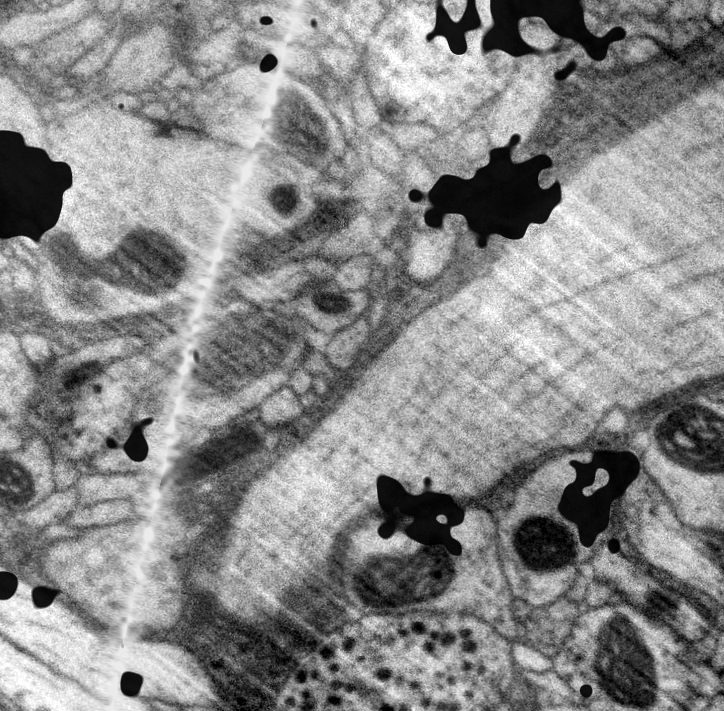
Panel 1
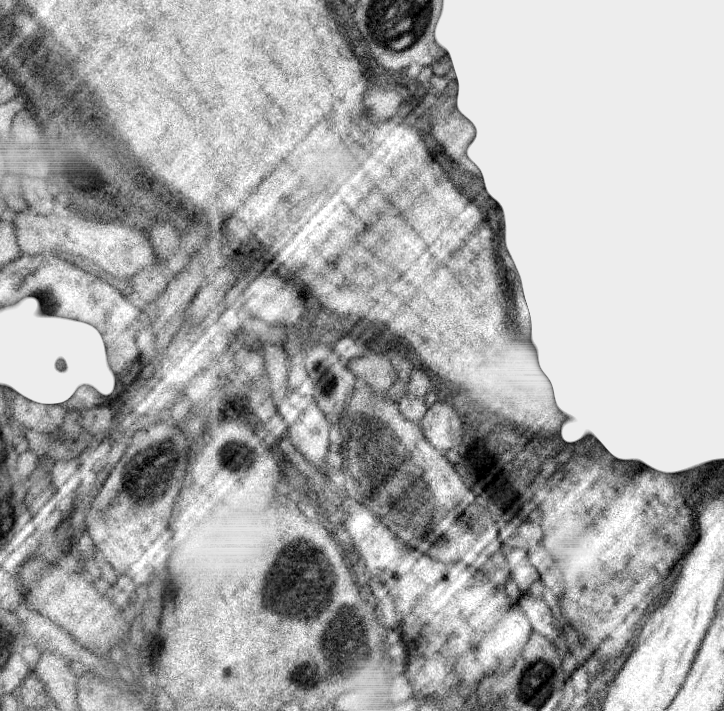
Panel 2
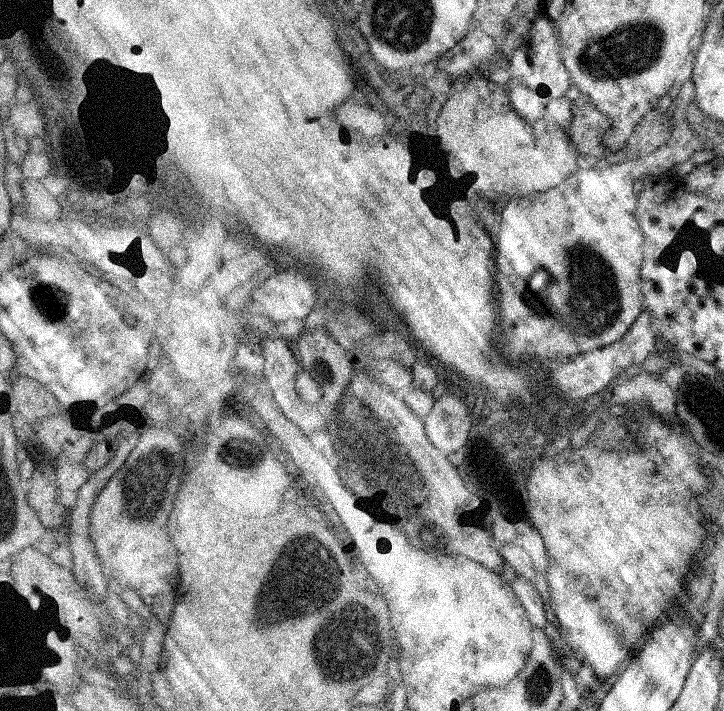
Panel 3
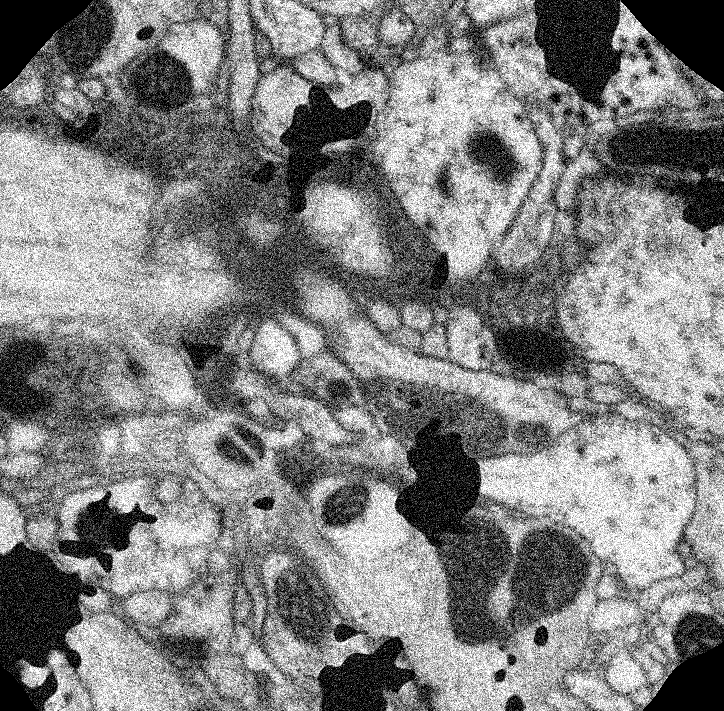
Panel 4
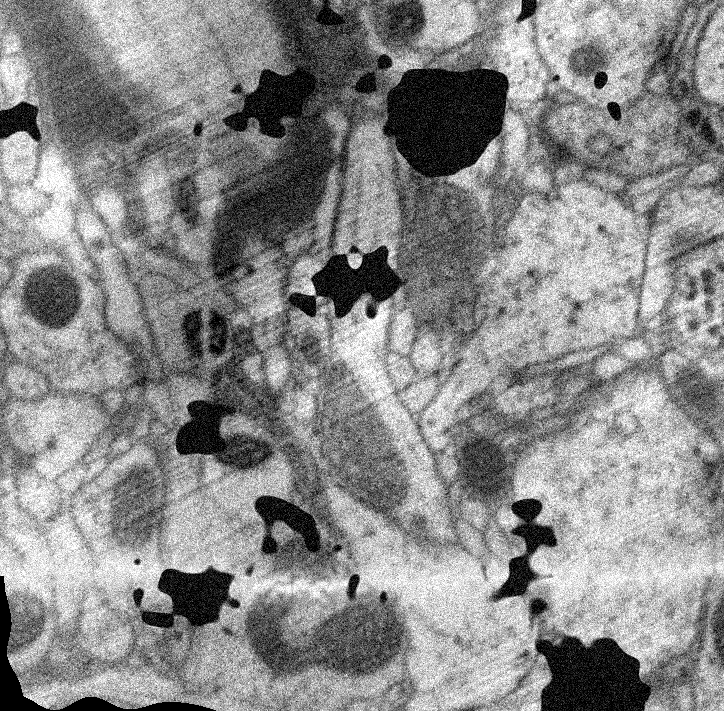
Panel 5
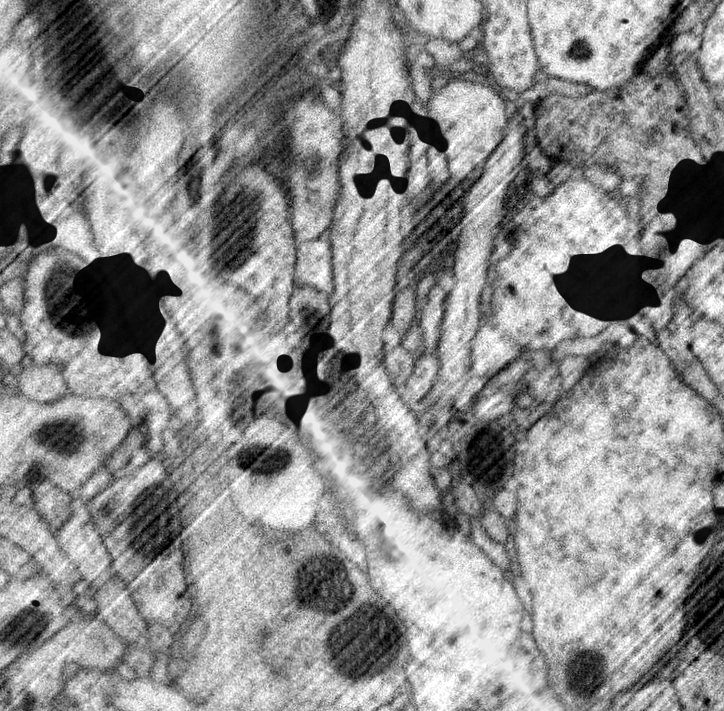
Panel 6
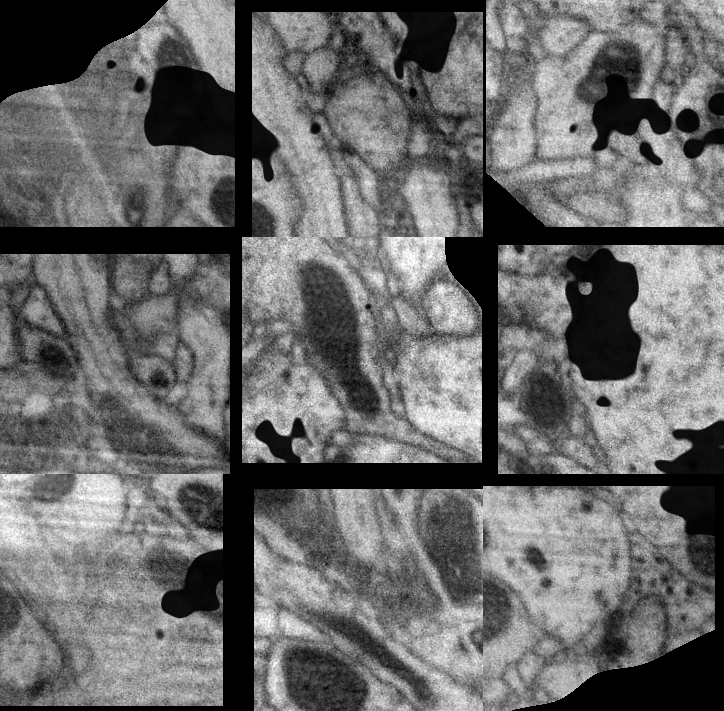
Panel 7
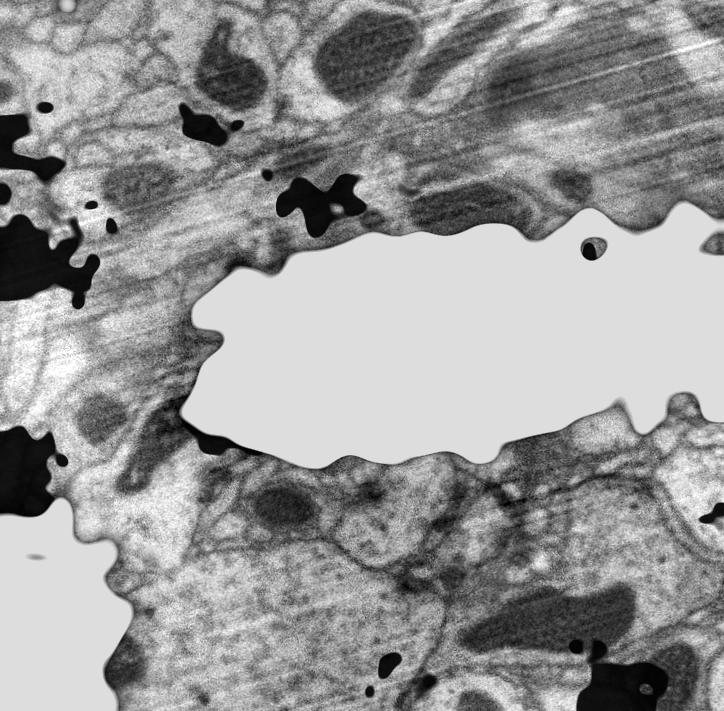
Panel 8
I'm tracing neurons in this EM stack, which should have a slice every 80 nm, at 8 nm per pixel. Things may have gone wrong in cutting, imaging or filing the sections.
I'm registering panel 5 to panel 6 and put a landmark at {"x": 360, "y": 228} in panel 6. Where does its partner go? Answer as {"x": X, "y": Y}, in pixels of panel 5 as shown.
{"x": 359, "y": 237}

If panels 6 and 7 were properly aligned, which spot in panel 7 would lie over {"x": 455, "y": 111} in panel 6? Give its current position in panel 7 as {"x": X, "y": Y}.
{"x": 351, "y": 112}

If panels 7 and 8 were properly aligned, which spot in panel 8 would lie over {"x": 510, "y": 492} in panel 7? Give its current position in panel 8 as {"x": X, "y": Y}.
{"x": 202, "y": 475}

